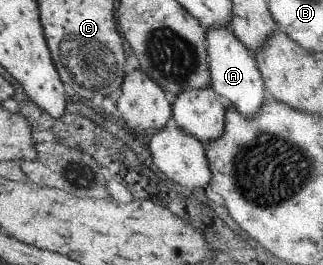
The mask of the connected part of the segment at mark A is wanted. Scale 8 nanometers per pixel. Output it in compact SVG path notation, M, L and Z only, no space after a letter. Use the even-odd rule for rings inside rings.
M224 26L205 28L205 50L209 71L208 85L218 95L224 109L230 106L240 112L240 115L253 118L267 96L254 55Z

